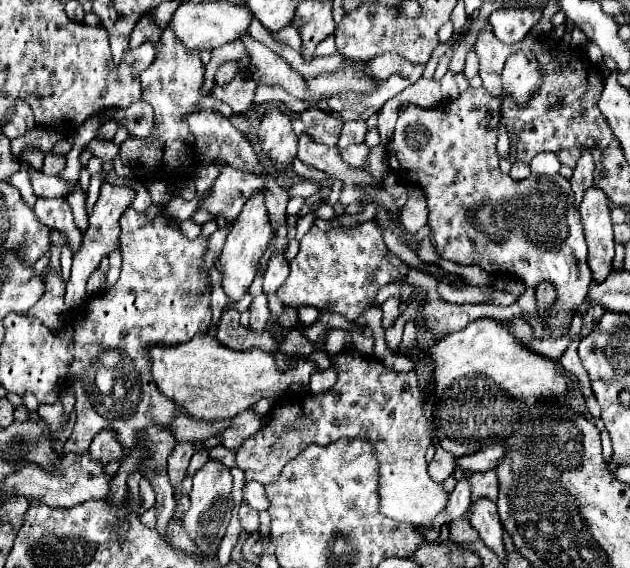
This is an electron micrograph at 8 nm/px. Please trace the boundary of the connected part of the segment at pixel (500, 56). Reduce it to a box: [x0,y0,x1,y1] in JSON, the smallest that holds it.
[474,22,518,98]

